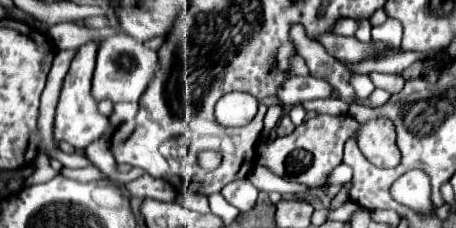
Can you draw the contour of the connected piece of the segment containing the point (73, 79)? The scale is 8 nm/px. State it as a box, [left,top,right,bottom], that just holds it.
[54,41,112,149]

